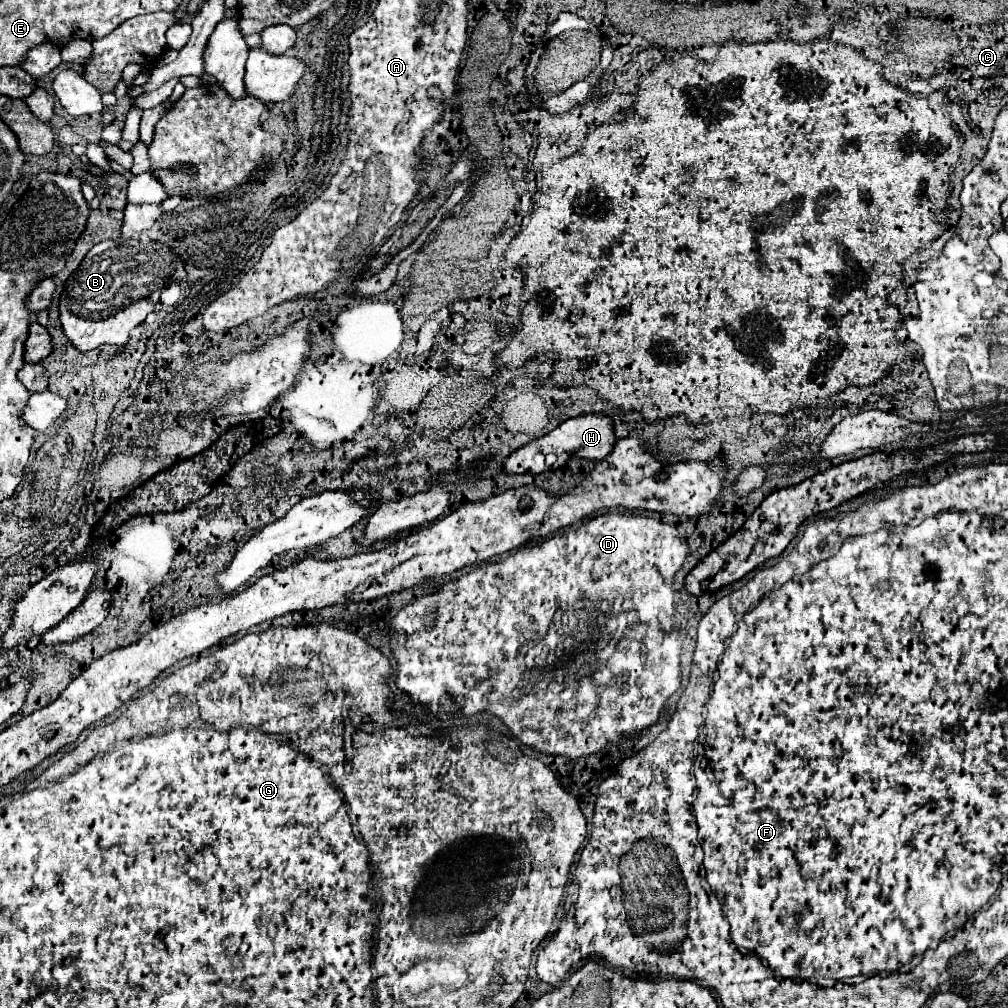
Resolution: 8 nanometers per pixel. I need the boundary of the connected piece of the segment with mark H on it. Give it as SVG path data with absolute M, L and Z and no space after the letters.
M600 412L584 414L584 416L576 416L562 422L558 428L554 428L546 436L540 436L530 444L522 446L520 450L516 450L514 454L510 454L504 470L508 474L540 474L540 472L556 470L564 466L572 456L586 458L586 460L604 460L612 452L614 444L616 444L616 436L614 436L612 418Z

